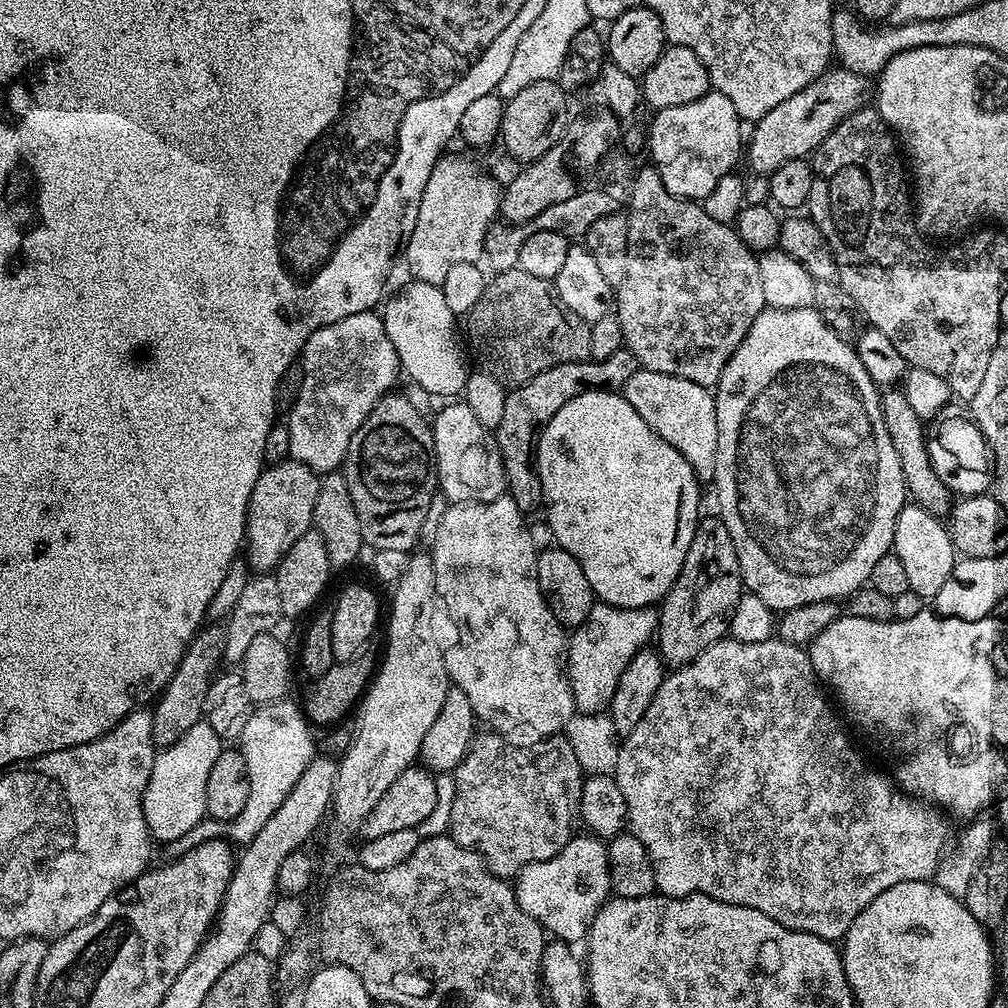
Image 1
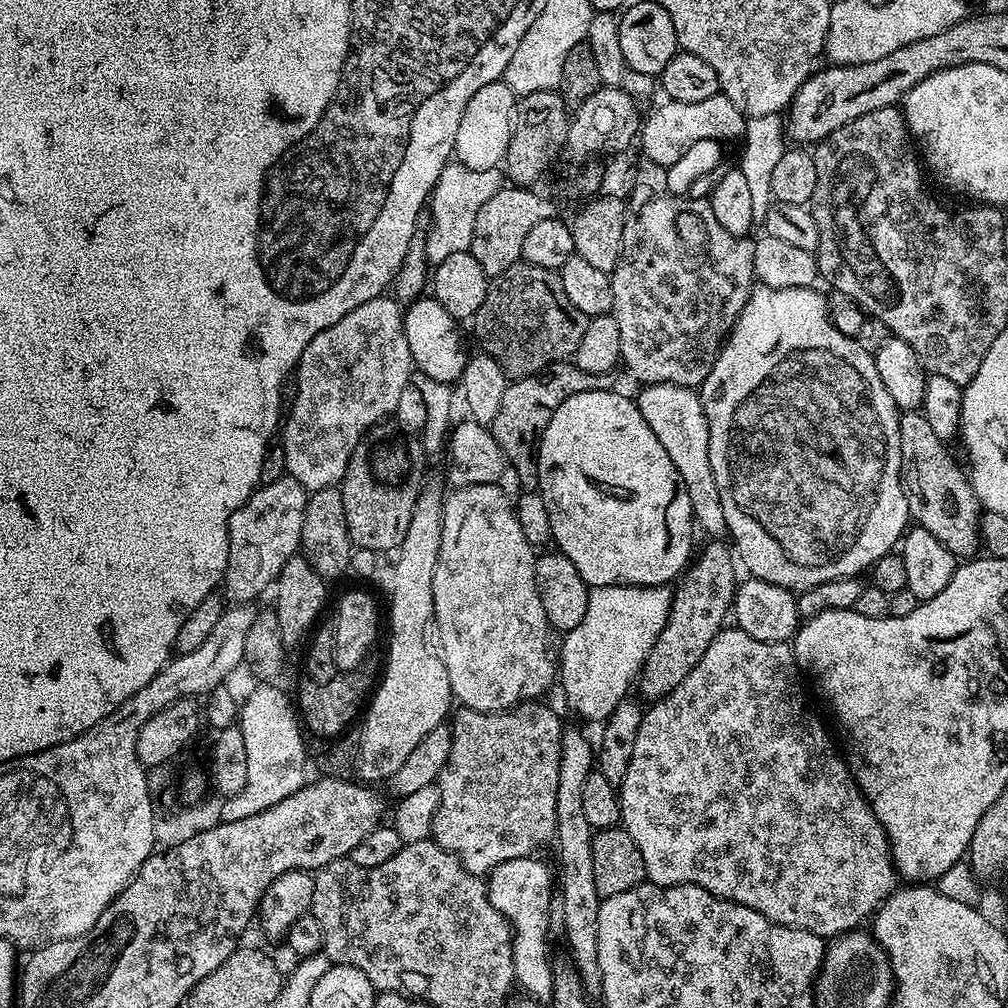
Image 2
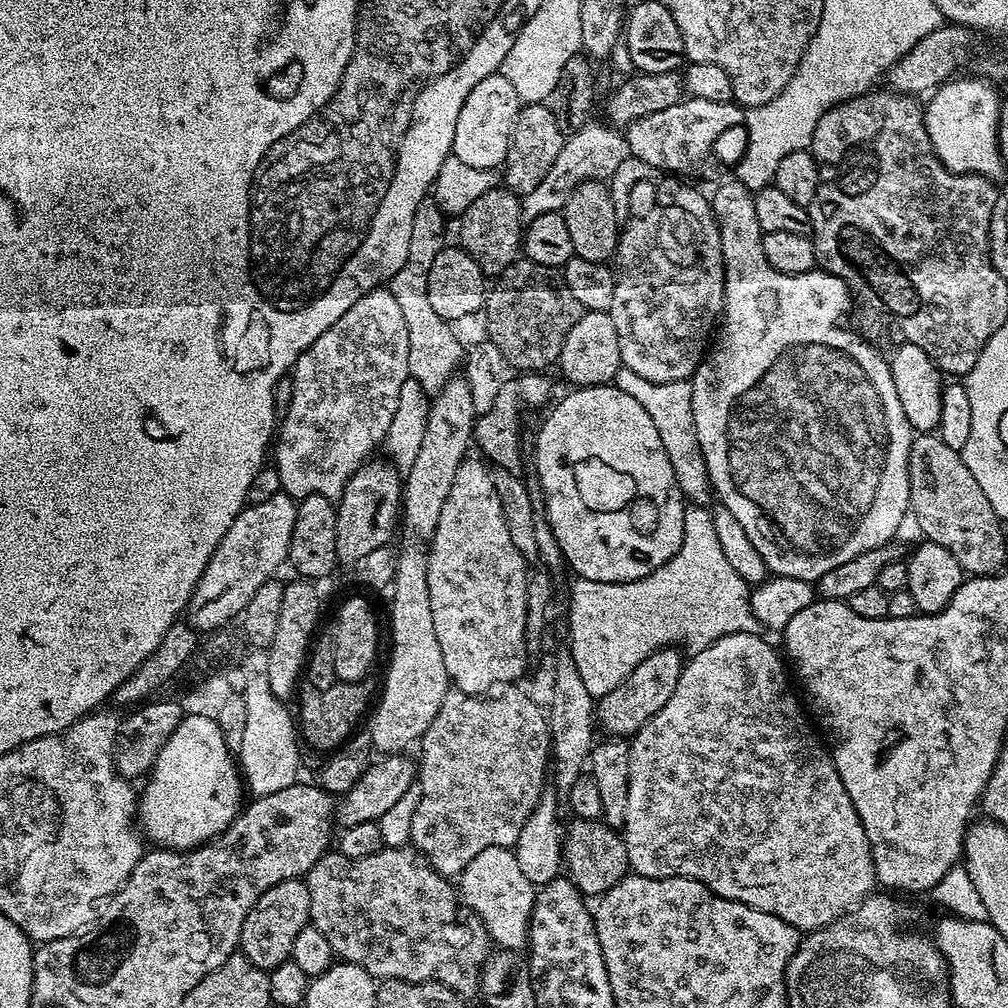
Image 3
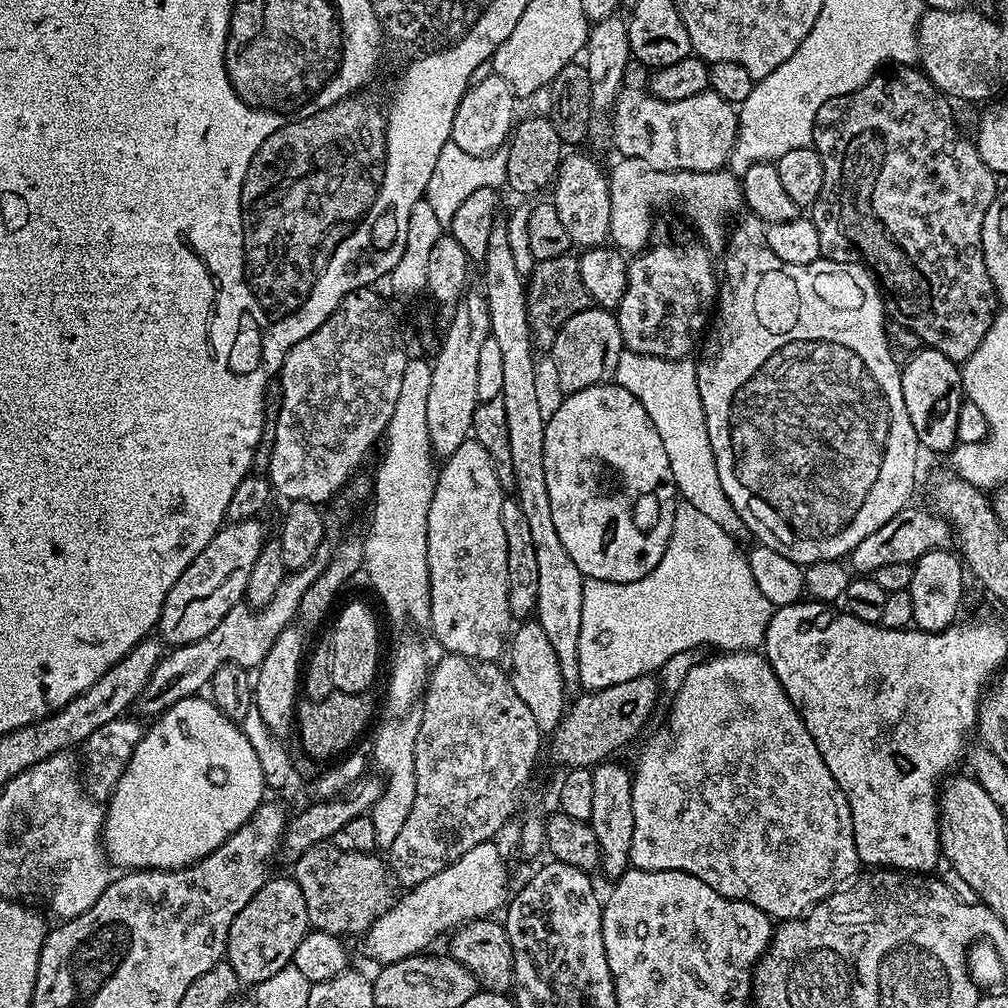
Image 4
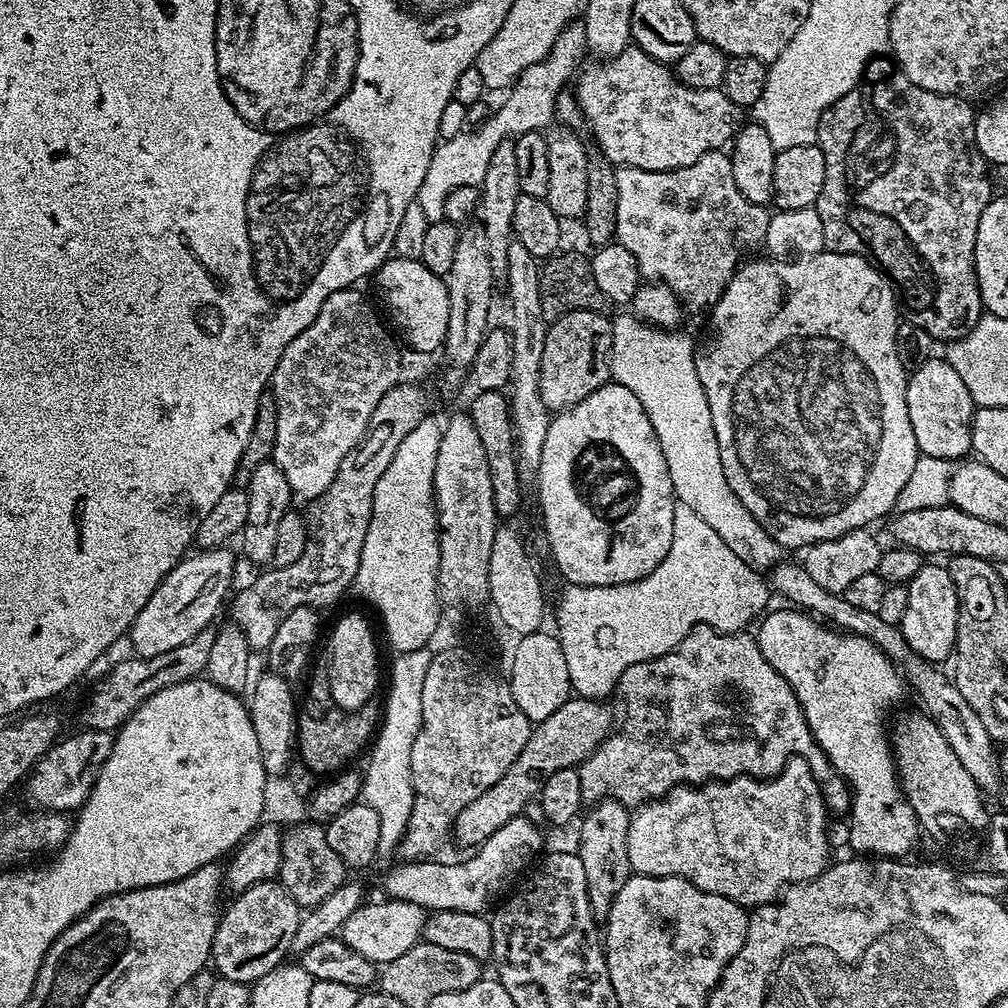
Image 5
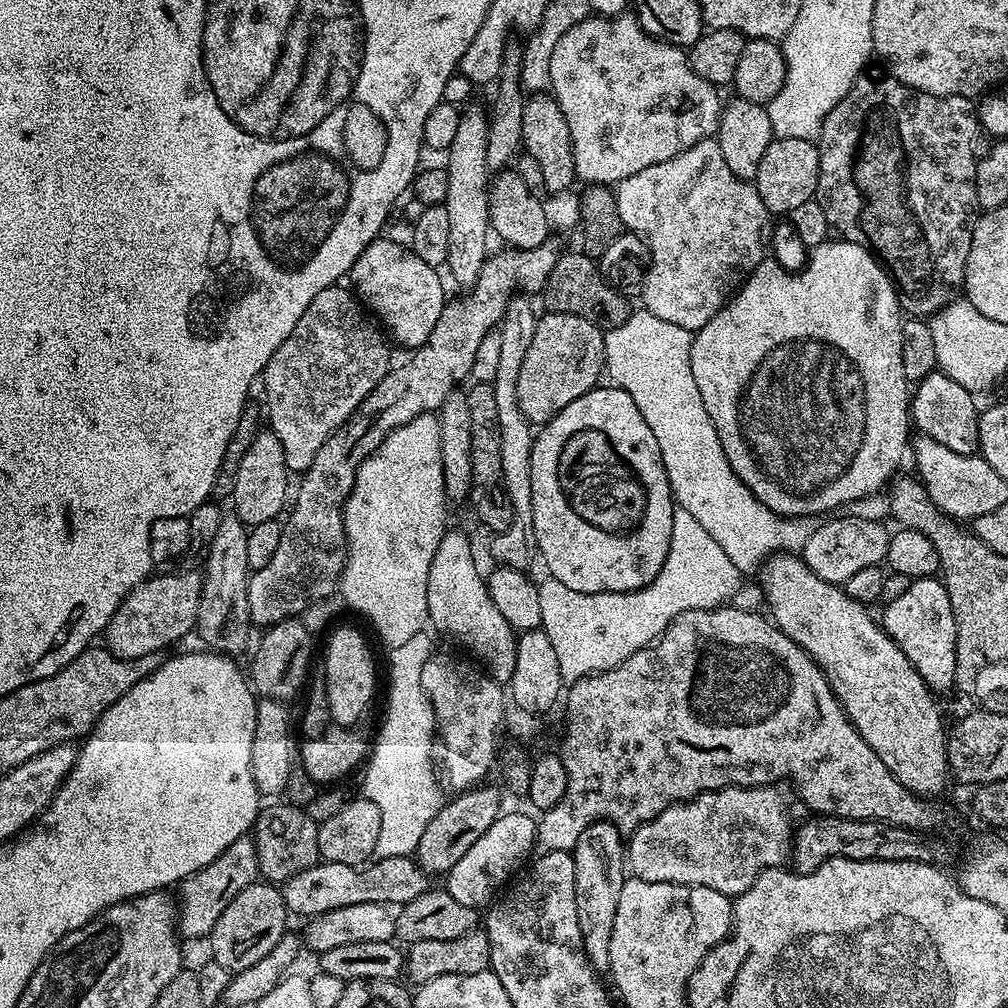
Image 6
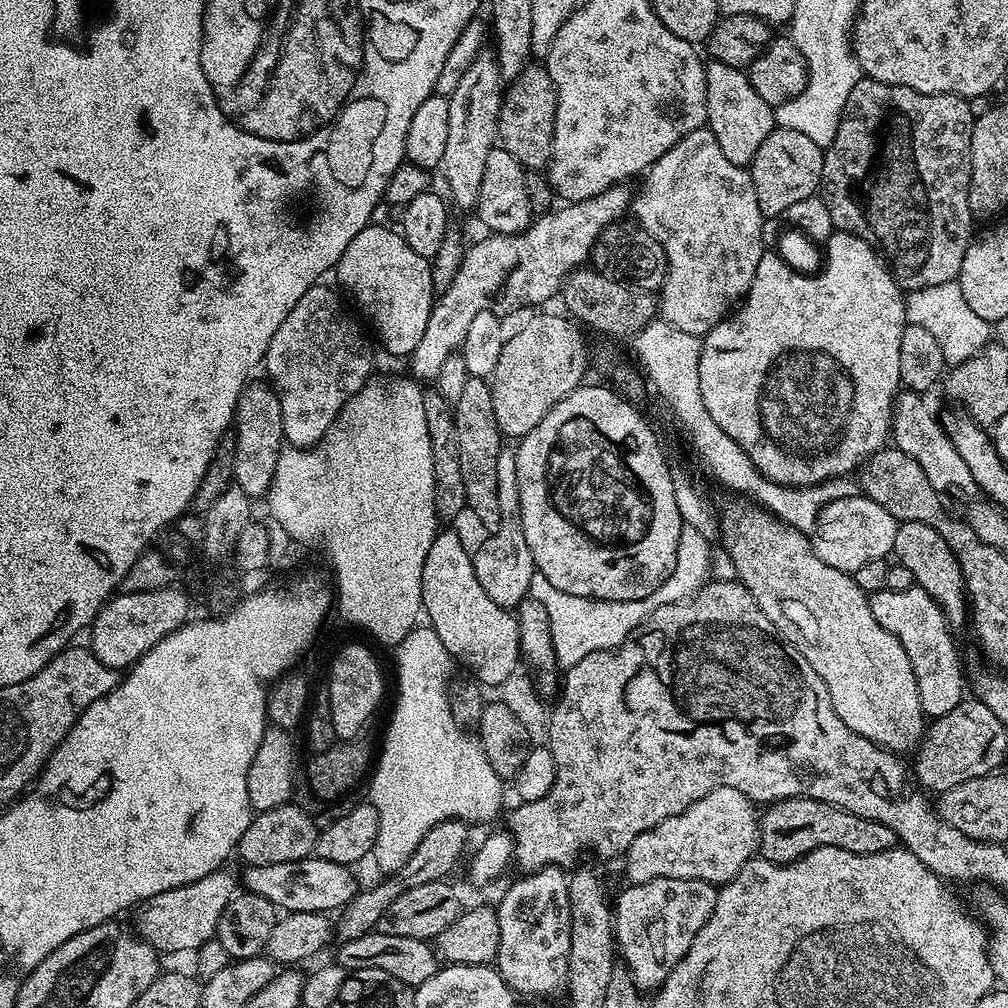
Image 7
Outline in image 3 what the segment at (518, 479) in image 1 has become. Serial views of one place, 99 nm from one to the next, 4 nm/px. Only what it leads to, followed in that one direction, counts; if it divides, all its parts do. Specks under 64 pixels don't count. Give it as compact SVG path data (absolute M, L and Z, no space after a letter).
M530 372L527 374L513 375L506 382L506 386L502 386L502 391L494 398L494 402L490 405L490 410L479 413L476 417L476 430L474 433L474 444L478 449L479 455L491 465L502 470L510 470L511 472L519 473L520 469L520 411L523 410L524 404L529 404L530 407L536 408L539 404L544 404L548 400L548 395L552 392L552 384L547 380L547 375Z

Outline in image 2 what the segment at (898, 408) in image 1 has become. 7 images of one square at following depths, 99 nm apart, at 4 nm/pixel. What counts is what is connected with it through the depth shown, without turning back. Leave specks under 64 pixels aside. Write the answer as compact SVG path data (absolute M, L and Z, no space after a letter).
M904 410L900 412L900 480L904 484L909 517L911 517L919 527L930 530L930 534L934 534L934 538L938 538L938 542L942 542L942 546L946 546L946 550L950 550L953 556L957 558L972 558L977 555L976 547L979 549L982 544L980 539L980 518L982 515L980 499L974 494L969 473L965 471L965 469L963 472L963 470L956 465L956 460L948 453L948 448L949 445L942 438L938 438L938 434L934 434L934 430L930 427L930 422L926 422L923 411Z

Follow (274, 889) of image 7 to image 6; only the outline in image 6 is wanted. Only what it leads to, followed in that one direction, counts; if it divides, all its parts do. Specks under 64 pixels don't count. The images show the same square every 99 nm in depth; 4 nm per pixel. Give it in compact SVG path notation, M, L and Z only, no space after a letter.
M399 856L376 860L364 867L346 866L342 862L321 862L294 874L283 885L284 901L293 917L311 918L330 910L342 910L359 904L383 904L403 906L429 891L430 877L423 872L412 856Z

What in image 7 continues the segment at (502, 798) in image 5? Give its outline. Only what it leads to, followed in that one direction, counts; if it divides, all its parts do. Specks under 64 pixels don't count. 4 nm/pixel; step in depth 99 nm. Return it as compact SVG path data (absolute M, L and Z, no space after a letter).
M443 820L434 826L426 834L426 838L422 838L422 842L418 842L418 850L414 850L414 854L410 854L410 858L406 858L406 866L395 869L391 873L389 880L384 880L381 884L376 884L373 888L357 891L356 897L346 905L345 908L339 909L338 917L334 924L334 932L341 941L350 938L362 938L362 934L373 931L378 922L378 918L382 918L382 914L386 910L386 906L390 906L390 902L394 902L394 898L398 898L398 894L402 894L406 890L414 890L414 886L422 886L425 882L434 882L451 877L451 872L455 870L456 863L460 860L460 855L464 852L464 847L468 844L468 828L469 825L462 820Z

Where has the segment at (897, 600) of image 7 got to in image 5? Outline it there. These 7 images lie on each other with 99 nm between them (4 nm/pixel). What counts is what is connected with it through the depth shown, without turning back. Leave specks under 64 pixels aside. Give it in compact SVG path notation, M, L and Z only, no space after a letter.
M940 562L925 563L918 574L907 583L910 602L906 614L898 625L906 642L922 658L941 662L953 655L956 646L956 627L958 626L958 594L954 578L950 578L947 567Z

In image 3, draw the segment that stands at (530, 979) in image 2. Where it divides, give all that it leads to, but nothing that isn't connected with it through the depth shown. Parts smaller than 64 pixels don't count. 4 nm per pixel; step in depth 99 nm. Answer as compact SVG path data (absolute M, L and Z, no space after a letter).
M490 846L490 850L482 850L482 854L476 855L458 877L458 895L463 907L481 920L500 948L520 950L527 945L528 923L537 891L537 885L522 874L512 848Z

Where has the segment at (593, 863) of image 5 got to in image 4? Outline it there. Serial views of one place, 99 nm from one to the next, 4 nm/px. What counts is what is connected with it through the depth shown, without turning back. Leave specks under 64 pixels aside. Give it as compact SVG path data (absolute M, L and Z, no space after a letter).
M605 762L592 768L594 778L593 802L587 823L594 830L594 838L600 847L599 871L614 882L623 872L628 871L630 846L634 838L634 802L632 801L633 773L616 762Z

